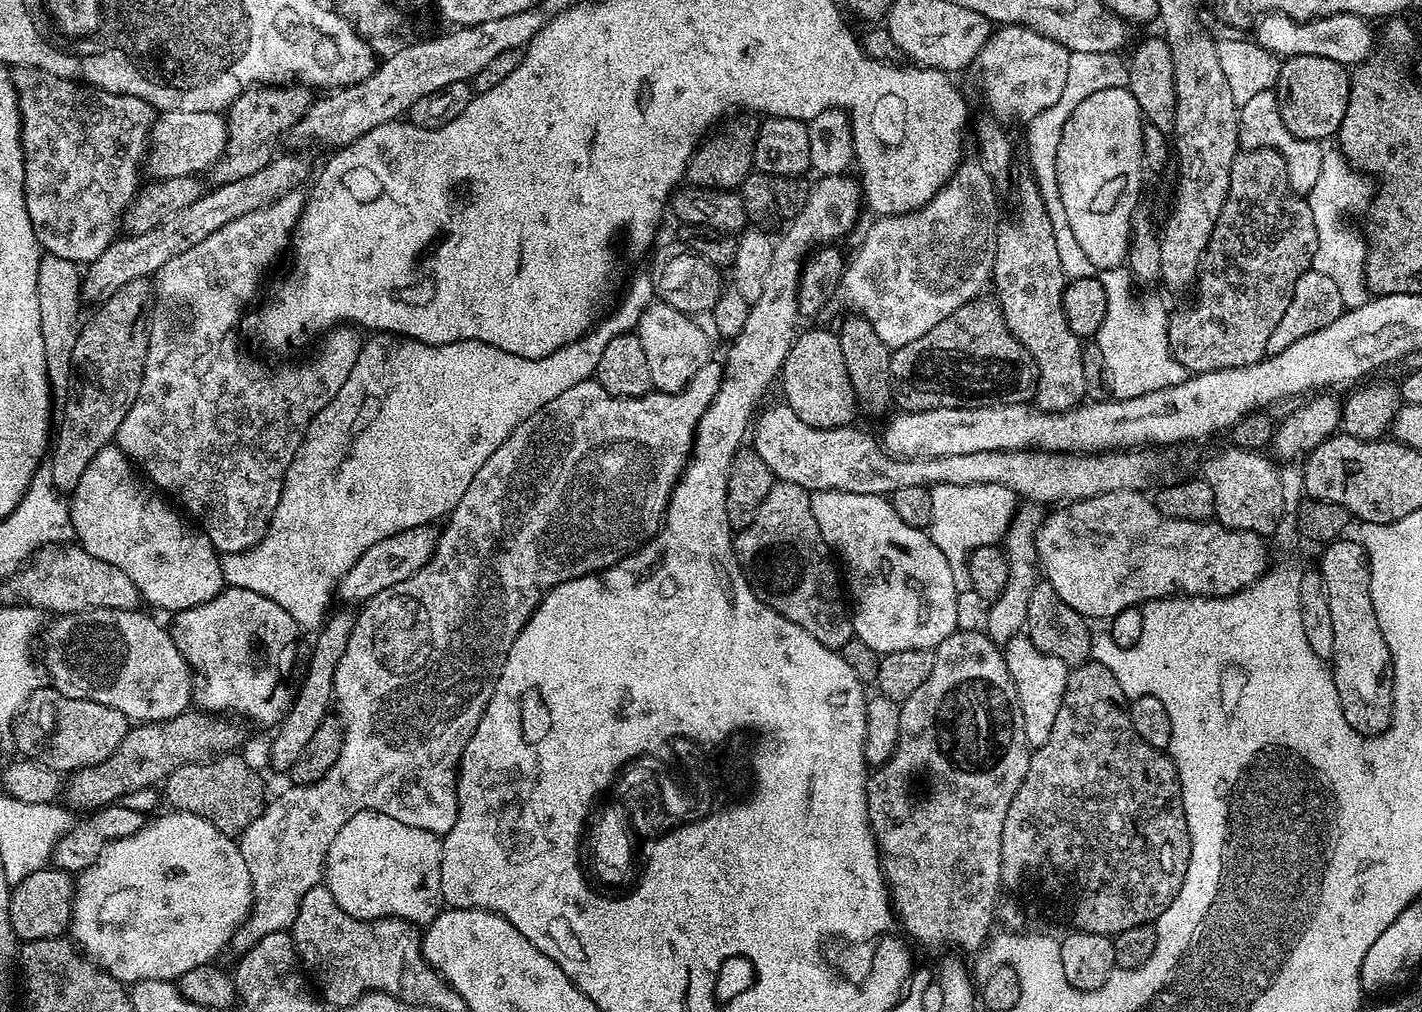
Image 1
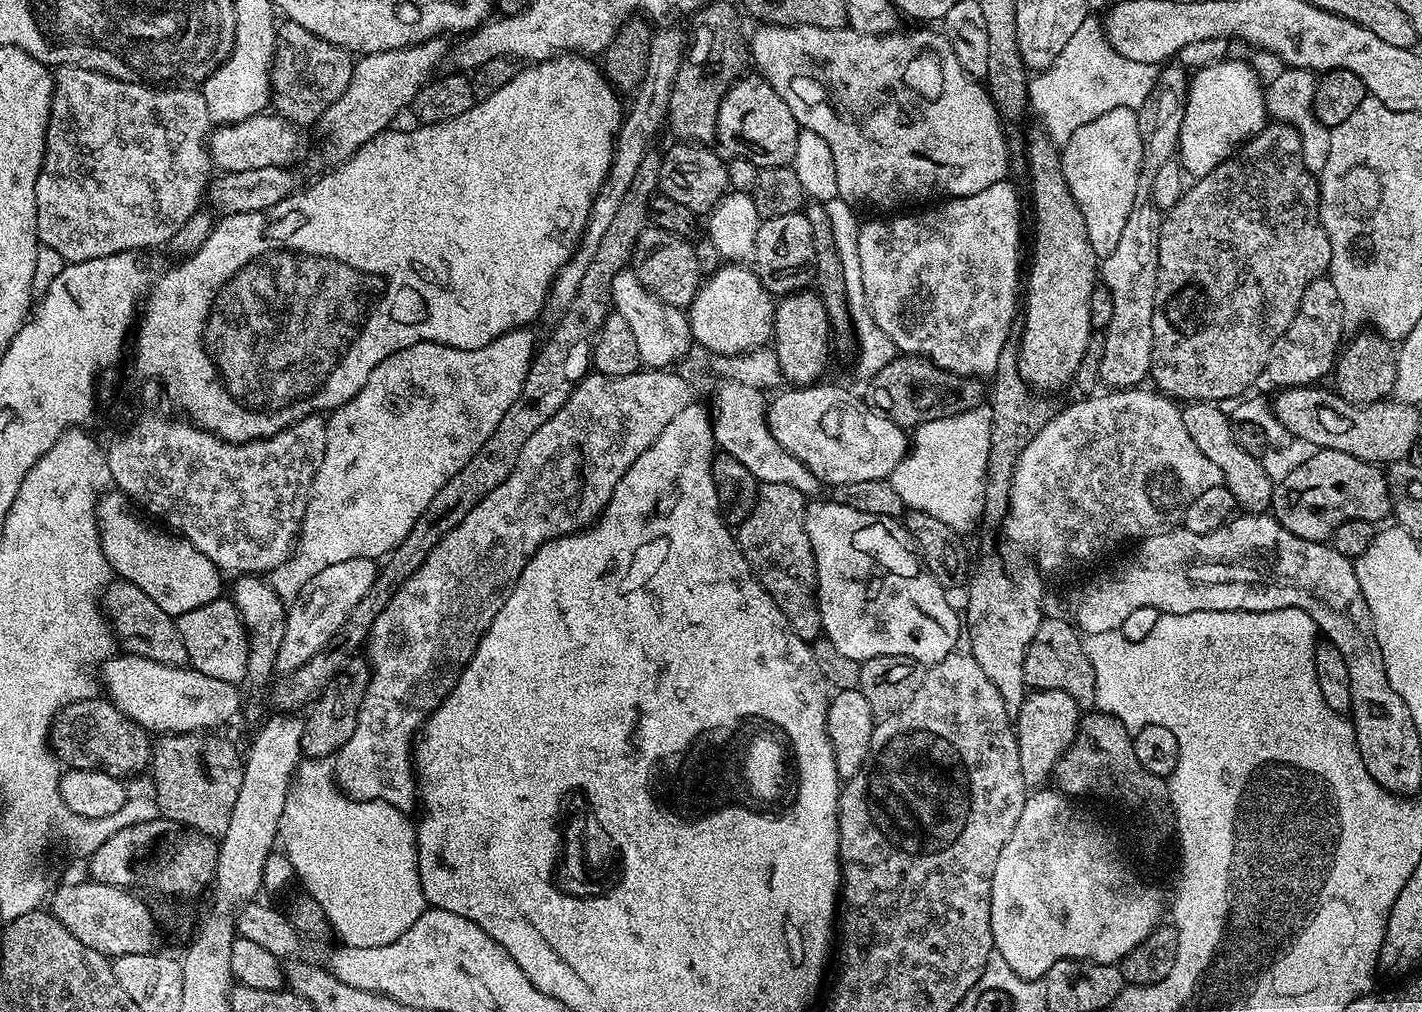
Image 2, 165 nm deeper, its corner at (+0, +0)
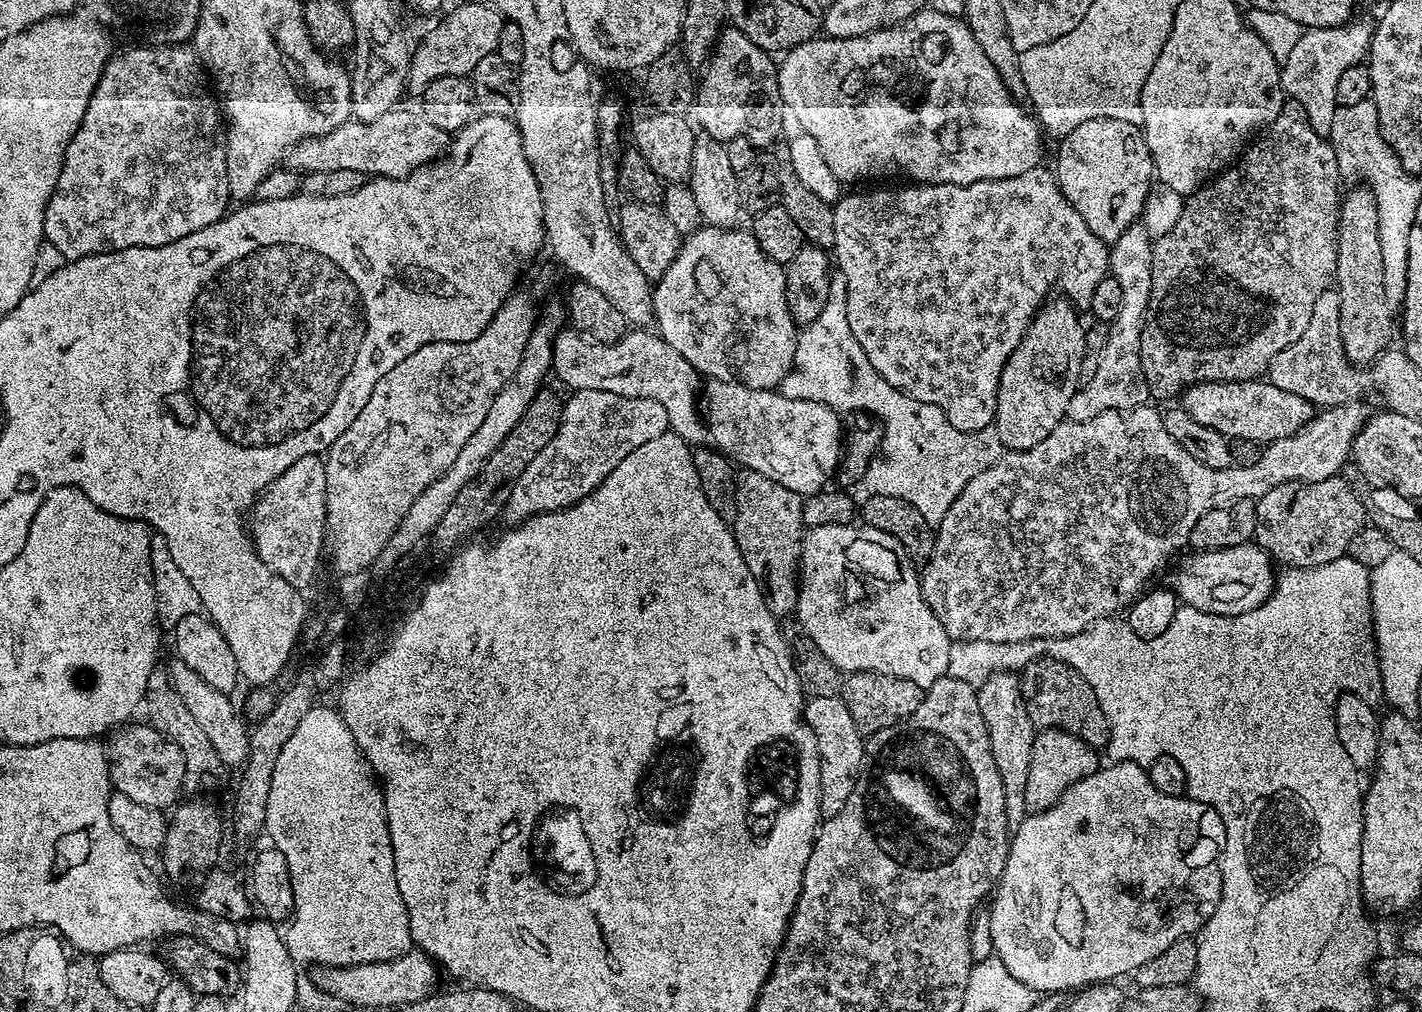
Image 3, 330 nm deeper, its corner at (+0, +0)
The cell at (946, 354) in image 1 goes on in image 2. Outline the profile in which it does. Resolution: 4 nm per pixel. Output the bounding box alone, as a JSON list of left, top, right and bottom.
[867,355,986,430]

